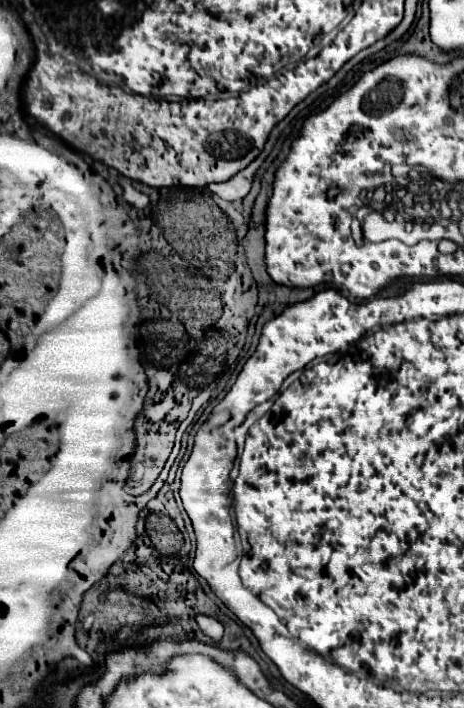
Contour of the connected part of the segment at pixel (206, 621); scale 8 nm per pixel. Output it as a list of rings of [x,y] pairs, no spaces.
[[[197,615],[197,623],[199,627],[203,629],[205,635],[209,635],[211,639],[219,641],[223,637],[223,625],[215,619],[215,617],[209,617],[209,615]]]

